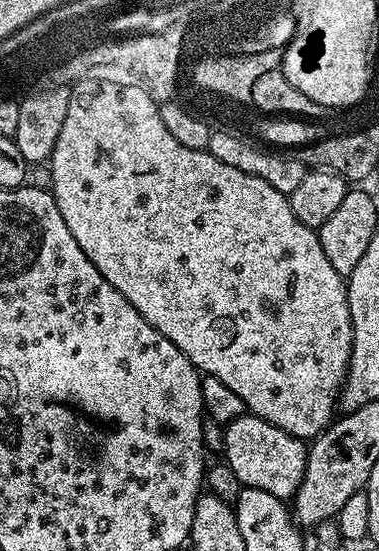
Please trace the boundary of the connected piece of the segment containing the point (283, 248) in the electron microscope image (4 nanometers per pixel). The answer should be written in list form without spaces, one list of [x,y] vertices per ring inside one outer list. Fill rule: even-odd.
[[[84,80],[72,87],[67,117],[63,120],[63,129],[59,131],[59,140],[55,140],[53,155],[50,156],[47,164],[51,168],[53,199],[59,208],[59,216],[63,216],[63,221],[67,223],[71,236],[75,236],[75,244],[79,244],[79,248],[83,248],[87,260],[91,260],[91,264],[95,264],[95,268],[99,268],[99,272],[105,277],[107,284],[111,284],[118,290],[132,304],[135,312],[139,312],[139,316],[143,316],[143,320],[147,320],[147,324],[151,324],[160,334],[167,336],[167,340],[171,340],[171,344],[175,344],[175,348],[179,348],[179,352],[183,352],[183,356],[187,356],[187,360],[191,360],[191,364],[198,372],[202,375],[215,376],[215,380],[223,380],[223,384],[227,384],[227,388],[231,388],[231,392],[236,392],[239,400],[243,400],[248,413],[269,421],[275,428],[281,428],[283,432],[290,433],[293,437],[312,440],[329,427],[330,422],[334,421],[335,418],[333,409],[336,411],[339,406],[339,391],[345,381],[345,375],[349,373],[349,357],[353,347],[353,325],[349,311],[349,298],[341,298],[341,294],[347,289],[347,282],[342,274],[335,272],[335,268],[331,268],[331,260],[327,260],[327,256],[323,253],[323,244],[319,240],[317,230],[303,224],[303,220],[299,220],[299,216],[295,216],[295,212],[291,212],[291,204],[287,194],[279,192],[279,188],[271,188],[271,184],[267,184],[267,180],[259,180],[259,176],[251,176],[251,172],[239,172],[239,168],[231,168],[227,164],[223,164],[223,160],[215,160],[215,156],[211,156],[208,149],[196,150],[179,144],[179,140],[175,140],[175,136],[171,136],[171,132],[167,132],[167,124],[163,124],[161,107],[155,99],[152,99],[143,88],[118,84],[113,80],[106,81],[104,84],[98,84],[93,80]]]

